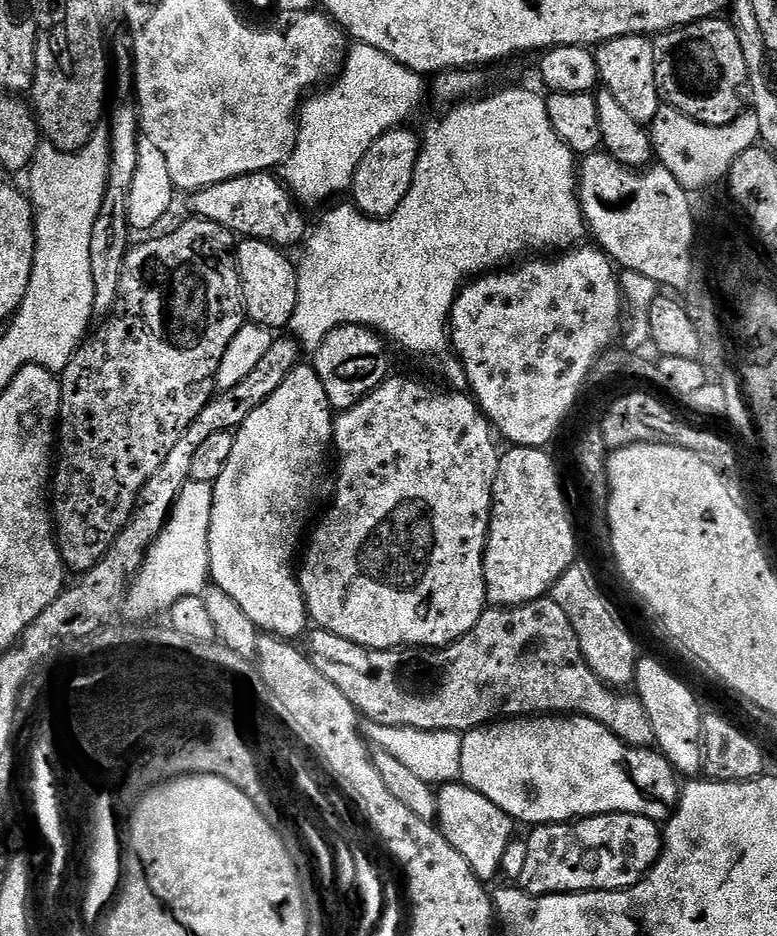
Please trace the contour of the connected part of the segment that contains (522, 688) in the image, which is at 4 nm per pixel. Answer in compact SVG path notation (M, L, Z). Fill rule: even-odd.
M541 598L529 604L519 604L516 608L489 607L482 614L482 618L478 618L478 622L474 626L474 630L470 630L470 634L466 634L462 639L456 640L444 648L402 648L399 650L391 648L390 650L369 651L369 649L358 646L346 638L338 638L338 634L333 632L316 630L313 633L312 637L310 637L311 635L307 637L307 640L309 640L308 648L306 647L307 655L311 656L313 666L322 674L326 674L326 678L330 678L330 682L334 682L334 686L338 686L338 690L342 690L342 694L346 694L346 698L350 698L350 702L361 717L367 718L373 724L463 734L469 732L472 728L483 728L485 724L491 724L501 718L528 718L533 714L575 714L588 716L594 722L606 726L619 740L624 740L635 748L646 748L655 745L656 742L654 726L650 726L650 718L646 714L639 696L635 694L627 696L627 691L617 690L605 684L603 680L598 678L598 674L594 674L594 670L590 670L586 658L582 658L582 650L578 646L574 626L570 626L570 618L566 618L562 606L558 606L558 602L554 602L550 598Z

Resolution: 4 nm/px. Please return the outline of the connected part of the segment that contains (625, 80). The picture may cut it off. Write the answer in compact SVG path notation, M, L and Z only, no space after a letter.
M623 36L606 41L594 52L600 84L627 110L634 122L648 126L662 107L654 82L654 46L649 37Z

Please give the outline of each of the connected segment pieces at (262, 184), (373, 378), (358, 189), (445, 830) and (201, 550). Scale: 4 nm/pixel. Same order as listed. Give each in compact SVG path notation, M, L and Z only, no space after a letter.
M271 171L251 172L214 186L199 188L191 193L193 217L209 220L223 228L229 228L240 238L265 240L267 244L285 246L305 239L304 216L296 196Z
M363 324L338 326L320 343L314 352L314 367L333 409L353 408L388 379L388 352L383 343L385 341L373 329Z
M401 126L393 128L391 132L383 132L366 150L353 176L351 203L367 216L383 218L398 210L398 206L406 198L406 190L410 190L410 182L415 179L421 137L417 133L415 136L414 133L407 132L406 128Z
M453 782L443 785L436 792L436 820L440 833L470 862L474 874L479 880L491 882L495 876L501 875L500 863L502 854L506 854L506 846L517 835L517 821L512 819L510 814L506 814L490 798L478 794L478 790L469 788L463 782Z
M188 480L178 493L173 503L172 511L164 524L164 528L157 534L149 545L141 566L131 577L126 588L128 612L132 616L156 616L167 613L167 610L178 598L199 596L209 587L210 573L208 571L208 534L210 532L210 514L212 513L212 485L197 480Z

